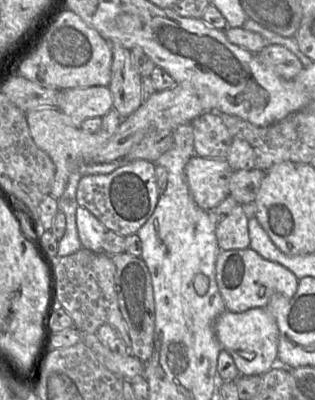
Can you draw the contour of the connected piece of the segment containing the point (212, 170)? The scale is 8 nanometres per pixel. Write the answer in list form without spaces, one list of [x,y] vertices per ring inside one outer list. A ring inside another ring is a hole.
[[[193,155],[185,167],[186,181],[194,202],[203,210],[213,211],[229,195],[233,170],[226,159]]]

